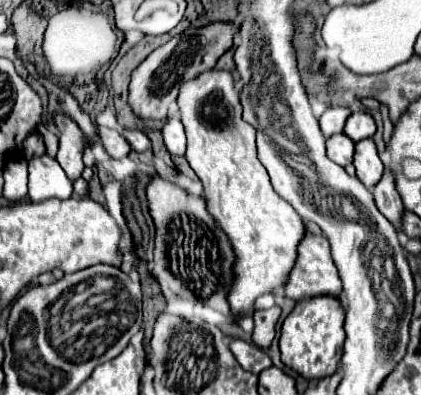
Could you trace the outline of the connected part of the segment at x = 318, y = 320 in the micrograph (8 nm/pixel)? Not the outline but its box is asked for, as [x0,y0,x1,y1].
[280,295,344,379]

